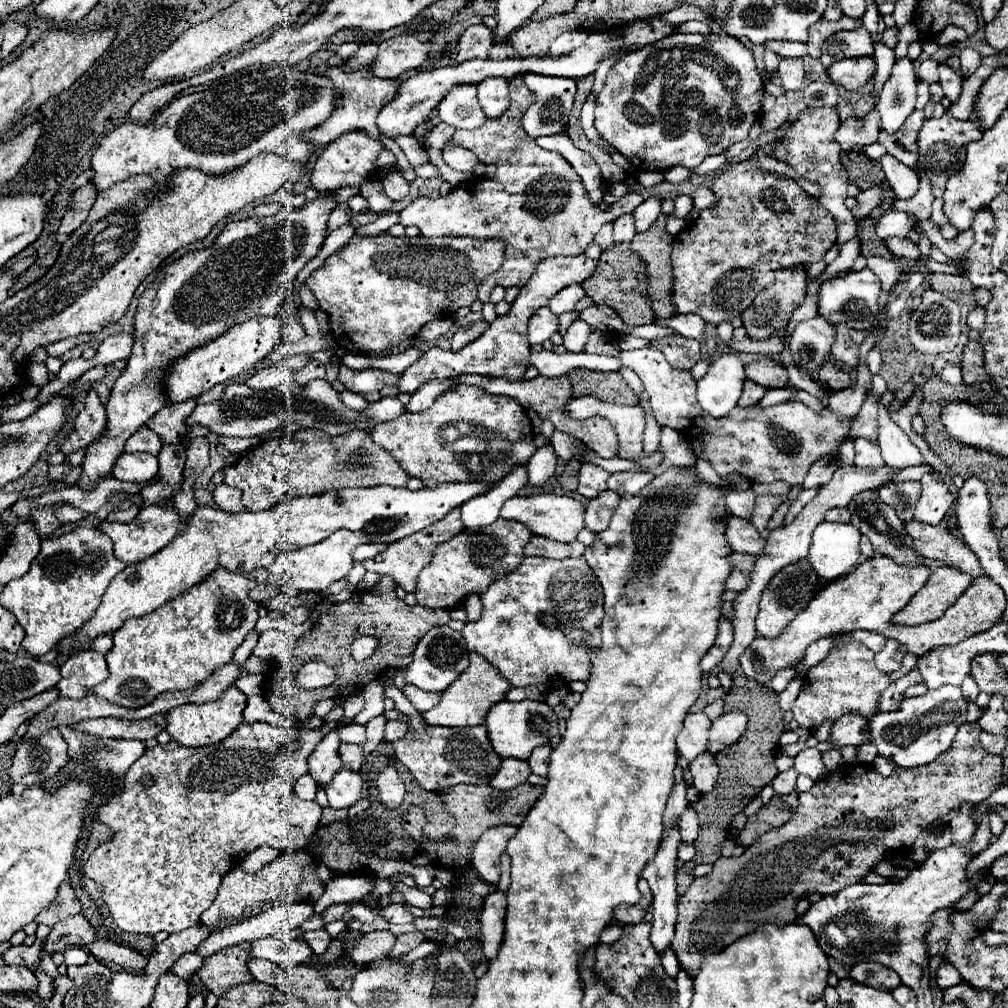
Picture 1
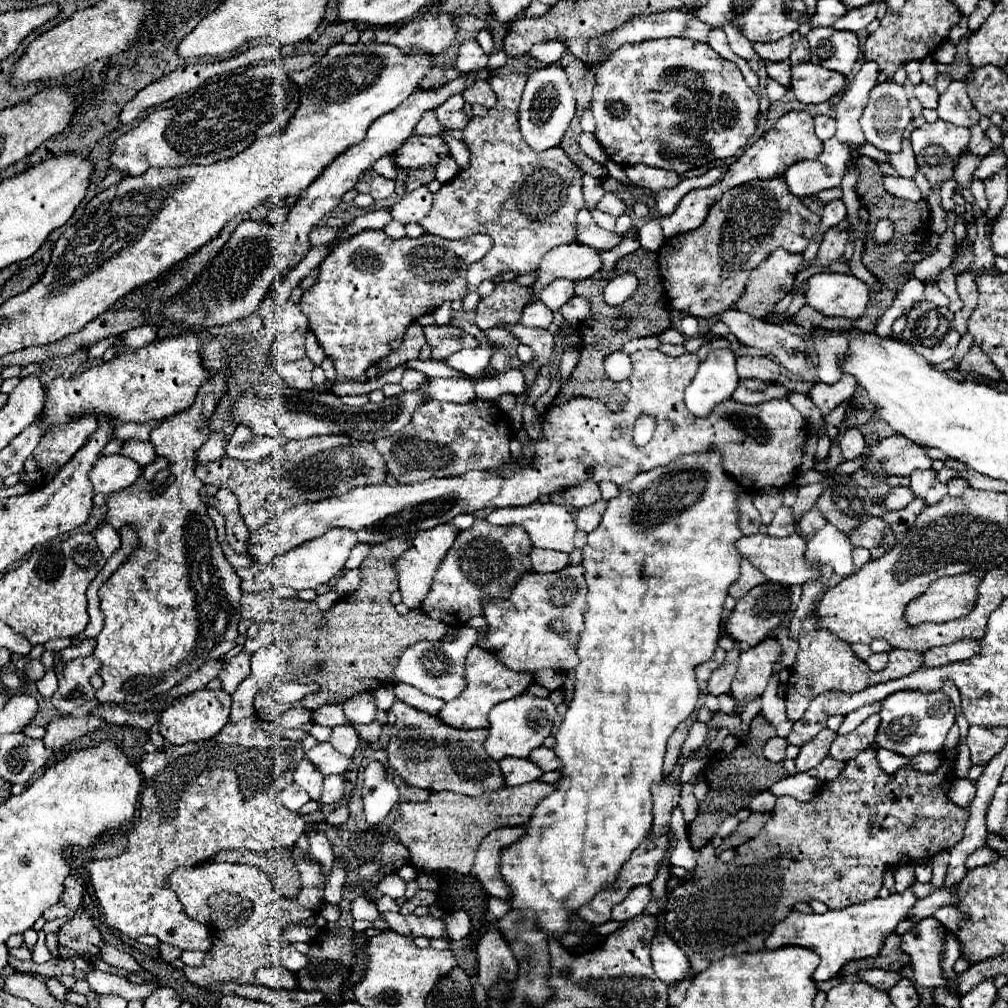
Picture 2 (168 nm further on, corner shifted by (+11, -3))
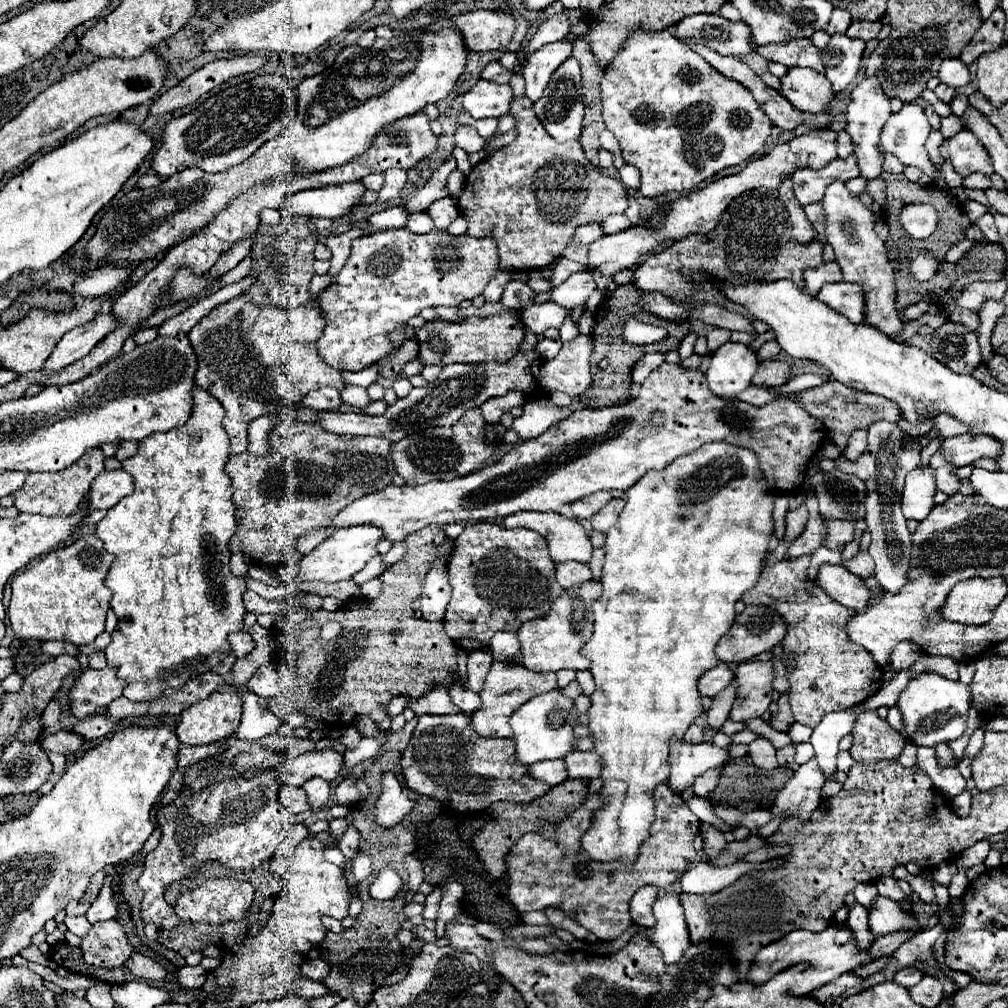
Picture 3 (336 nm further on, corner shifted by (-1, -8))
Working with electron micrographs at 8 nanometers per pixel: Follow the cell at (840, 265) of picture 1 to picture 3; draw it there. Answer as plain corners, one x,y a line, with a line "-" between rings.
873,77
863,79
853,91
851,91
851,103
847,107
847,133
851,135
851,141
857,145
857,163
861,169
861,175
867,179
873,179
881,173
883,165
883,155
879,153
879,133
885,121
891,115
891,105
889,99
881,93
881,83

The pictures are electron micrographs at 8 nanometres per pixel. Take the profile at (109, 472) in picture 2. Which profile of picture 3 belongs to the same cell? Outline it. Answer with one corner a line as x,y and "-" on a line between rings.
123,469
103,471
97,481
93,481
93,489
89,491
89,509
111,509
119,503
127,493
133,491
133,479

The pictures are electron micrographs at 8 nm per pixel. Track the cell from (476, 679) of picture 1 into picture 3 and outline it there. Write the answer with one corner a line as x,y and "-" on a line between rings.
493,661
491,671
487,673
483,691
481,691
481,699
483,705
479,711
475,711
471,715
473,719
473,729
477,733
481,733
483,737
511,737
511,725
509,719
511,715
523,705
527,703
531,697
557,689
557,675
555,673
537,673
537,671
529,671
527,667
521,665
511,665
511,663
501,663
501,661

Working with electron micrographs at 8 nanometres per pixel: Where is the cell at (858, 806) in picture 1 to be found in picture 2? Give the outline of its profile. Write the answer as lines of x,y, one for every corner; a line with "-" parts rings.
867,748
863,750
857,758
849,760
843,768
843,772
831,780
831,782
825,782
821,786
821,790
807,802
801,802
801,800
795,800
793,796
779,796
777,798
777,804
775,804
775,810
773,810
773,818
765,824
765,828
749,842
741,844
737,848
737,854
731,862
721,862
713,850
711,844
707,844
705,848
699,850
699,858
697,858
697,866
695,866
695,872
689,880
685,880
681,886
677,886
675,890
669,892
669,900
667,900
667,936
673,938
677,942
677,946
681,950
689,950
689,962
691,962
691,968
693,972
701,972
701,968
707,968
711,962
715,960
721,960
723,956
735,956
735,954
743,954
743,952
753,952
753,950
763,950
765,948
765,938
769,936
769,932
775,928
777,922
781,922
791,910
793,910
793,904
797,902
809,902
809,900
819,900
823,904
829,906
829,910
841,910
841,908
847,908
849,904
857,904
861,900
873,900
877,898
879,890
883,888
883,870
889,868
889,866
895,866
899,864
901,860
909,860
909,862
929,862
937,852
941,850
949,850
951,846
955,846
961,838
963,838
963,828
965,828
965,822
969,818
969,812
959,808
957,804
953,804
947,796
947,790
955,778
955,754
957,754
957,748
951,748
951,750
943,750
939,752
939,760
941,760
941,766
933,772
933,774
925,774
925,772
919,772
911,766
903,766
899,768
897,772
893,774
885,774
883,770
879,770
877,766
877,758
875,758
875,750

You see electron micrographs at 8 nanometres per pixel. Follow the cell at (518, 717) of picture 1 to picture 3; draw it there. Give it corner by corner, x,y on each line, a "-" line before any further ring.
559,689
533,697
525,705
521,705
511,717
517,761
531,765
545,759
563,759
567,753
575,751
577,739
573,735
573,727
577,723
579,723
579,713
575,709
575,701
565,697

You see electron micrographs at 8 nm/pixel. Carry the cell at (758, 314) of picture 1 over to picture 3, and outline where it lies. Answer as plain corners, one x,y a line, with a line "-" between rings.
789,239
785,247
779,251
777,261
773,269
767,273
765,281
777,281
777,279
791,279
801,289
805,287
803,281
803,269
805,267
817,267
821,265
821,253
823,253
823,241
813,239
809,243
799,243

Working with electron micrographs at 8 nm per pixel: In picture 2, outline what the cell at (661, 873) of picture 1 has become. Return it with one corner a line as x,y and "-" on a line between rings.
663,780
661,784
653,786
655,792
655,808
653,808
653,838
659,838
659,834
669,828
671,824
671,812
673,808
679,804
679,792
681,792
681,784
669,784
667,780

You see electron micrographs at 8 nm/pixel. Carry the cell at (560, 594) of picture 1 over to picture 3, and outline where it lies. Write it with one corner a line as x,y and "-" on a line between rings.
585,581
581,585
575,585
573,589
563,591
557,601
553,601
553,609
549,611
549,617
527,621
517,631
517,637
521,641
523,651
523,663
531,671
561,671
561,669
589,669
589,659
581,655
581,649
585,645
583,629
593,629
593,601
601,597
601,583
597,581

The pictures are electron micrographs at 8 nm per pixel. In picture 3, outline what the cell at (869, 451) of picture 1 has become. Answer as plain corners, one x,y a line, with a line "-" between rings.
865,429
853,431
853,435
849,437
849,445
847,445
845,457
847,459
857,459
865,449
867,449
867,433
865,433

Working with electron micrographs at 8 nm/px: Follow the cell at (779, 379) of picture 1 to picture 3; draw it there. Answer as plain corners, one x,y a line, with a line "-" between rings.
773,359
773,361
763,361
753,377
753,385
757,387
779,387
787,383
791,377
791,367
785,361

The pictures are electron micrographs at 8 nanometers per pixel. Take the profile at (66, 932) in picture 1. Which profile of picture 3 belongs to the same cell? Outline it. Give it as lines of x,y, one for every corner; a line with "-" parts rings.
99,921
83,937
81,943
85,963
95,967
123,967
125,961
133,955
133,945
129,943
119,921

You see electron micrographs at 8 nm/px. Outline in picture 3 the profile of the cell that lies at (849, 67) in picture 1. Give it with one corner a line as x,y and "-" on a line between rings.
793,67
781,79
779,93
803,113
819,113
825,111
829,101
835,97
833,89
829,89
829,81
823,73

